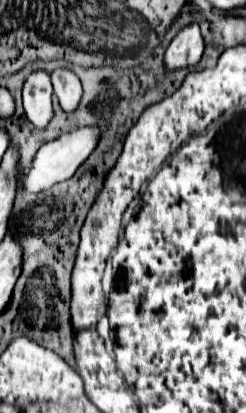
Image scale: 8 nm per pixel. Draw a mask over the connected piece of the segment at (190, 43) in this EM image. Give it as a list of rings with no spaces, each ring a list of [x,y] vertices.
[[[197,24],[187,26],[177,34],[177,38],[169,44],[165,52],[165,72],[173,74],[177,70],[197,66],[203,56],[203,38]]]

